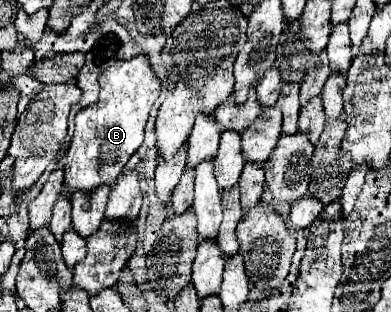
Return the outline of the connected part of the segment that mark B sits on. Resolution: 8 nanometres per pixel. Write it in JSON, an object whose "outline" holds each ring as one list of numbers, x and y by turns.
{"outline":[[142,54,128,62,114,64,100,74,98,82,98,102,76,114,76,130,66,152,64,166,64,184,68,196,74,192,92,192,98,186,110,186,116,182,128,158,140,148,150,108,160,94,160,80]]}

